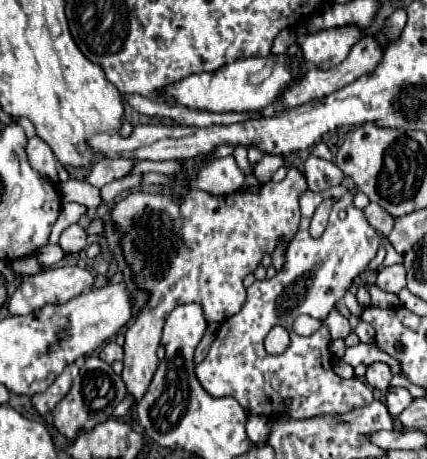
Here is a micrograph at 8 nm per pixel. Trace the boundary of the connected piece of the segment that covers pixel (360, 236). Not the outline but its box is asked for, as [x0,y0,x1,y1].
[195,186,379,418]

